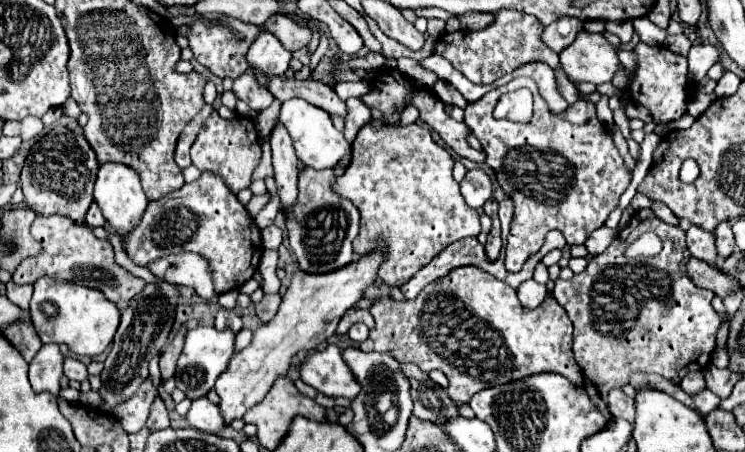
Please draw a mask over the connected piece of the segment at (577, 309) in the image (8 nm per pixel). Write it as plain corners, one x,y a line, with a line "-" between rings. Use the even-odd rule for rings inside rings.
641,209
641,211
637,211
637,213
633,215
631,223
629,223
623,231
619,231
619,235
615,237
615,241
613,241
601,255
597,255
597,257
593,257
593,259
589,261
589,265
587,265
587,269
585,269
583,273
573,275
573,279
569,279
569,281
563,281
563,279
557,279
557,281
555,281
553,297
555,297
555,301
567,311
567,315
569,315
573,327
575,327
575,331
573,331
573,353
575,353
577,365
581,367
583,377
587,379
587,381
585,381
585,389
587,389
589,393
591,393
591,389
593,389
593,393
597,395
597,399
595,399
593,403
599,407
599,411
605,415
605,419
611,419
609,405
605,403
605,401
607,401
607,399
605,399
607,393
609,393
611,389
615,389
615,387
621,389
623,385
627,385
627,383
631,381
631,373
639,373
639,371
643,371
643,373
657,373
657,375
661,375
661,377
673,381
675,385
679,385
681,379
691,371
689,365
697,363
697,361
701,359
701,355
703,355
705,361
707,361
707,357
711,357
711,351
715,349
715,337
717,337
717,331
719,331
719,325
721,325
719,315
717,315
715,309
711,307
711,299
713,299
715,295
713,295
711,291
699,289
699,287
695,287
695,285
691,283
691,279
687,277
687,271
685,271
685,263
683,263
683,261
685,261
685,233
681,231
681,227
665,225
661,219
657,219
657,217
653,215
651,209
-
647,231
655,231
655,233
663,239
663,251
661,251
657,257
653,257
653,259
627,259
627,257
623,255
625,249
627,249
637,237
641,237
641,235
647,233

